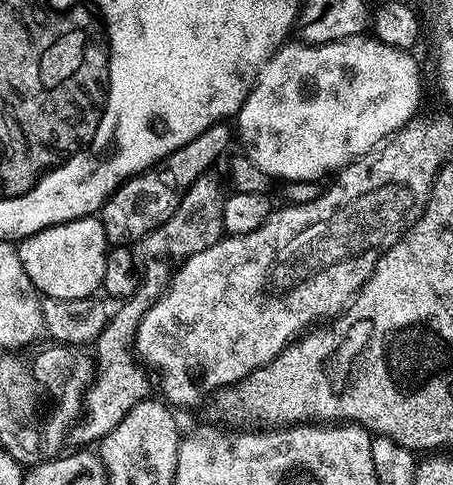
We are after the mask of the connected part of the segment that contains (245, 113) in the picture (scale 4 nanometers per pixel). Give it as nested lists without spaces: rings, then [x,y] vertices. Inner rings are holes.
[[[373,36],[345,38],[323,46],[290,45],[279,46],[262,65],[257,83],[236,115],[236,134],[242,137],[245,157],[264,168],[271,178],[302,182],[305,178],[333,175],[349,162],[366,157],[419,113],[422,78],[417,68],[410,66],[414,62],[413,53],[403,53]]]

